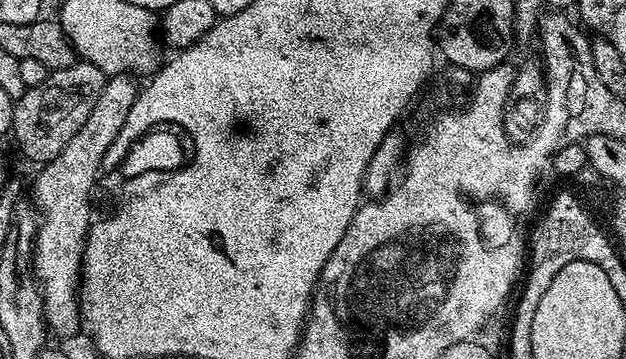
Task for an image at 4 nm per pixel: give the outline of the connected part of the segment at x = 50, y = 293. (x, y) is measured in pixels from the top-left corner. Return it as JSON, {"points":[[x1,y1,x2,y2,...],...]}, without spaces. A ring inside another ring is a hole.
{"points":[[130,74,112,75,104,82,101,89,101,97,97,97,97,105,93,105,93,113,89,113,89,117,85,120,85,125,81,125,81,129,77,129,77,133,73,133,73,137,69,141,69,145,65,145,65,149,61,149,61,153,57,153,57,157,53,157,53,161,42,164,38,168,39,171,35,175,35,184,31,187,30,198,33,200,33,206,40,218,39,231,35,235,35,253,33,256,33,270,35,272,35,280,39,283,39,290,43,293,43,316,47,318,48,328,52,332,55,331,75,331,81,327,81,312,79,309,79,301,81,295,81,272,83,270,83,246,87,243,87,233,91,230,93,222,93,214,91,215,91,190,95,187,95,178,98,177,99,171,103,167,103,158,109,149,109,145,113,145,113,141,117,141,117,133,121,133,121,125,125,125,125,117,129,117,129,109,133,109,133,101,139,95,141,90,140,84,135,84,136,80]]}

